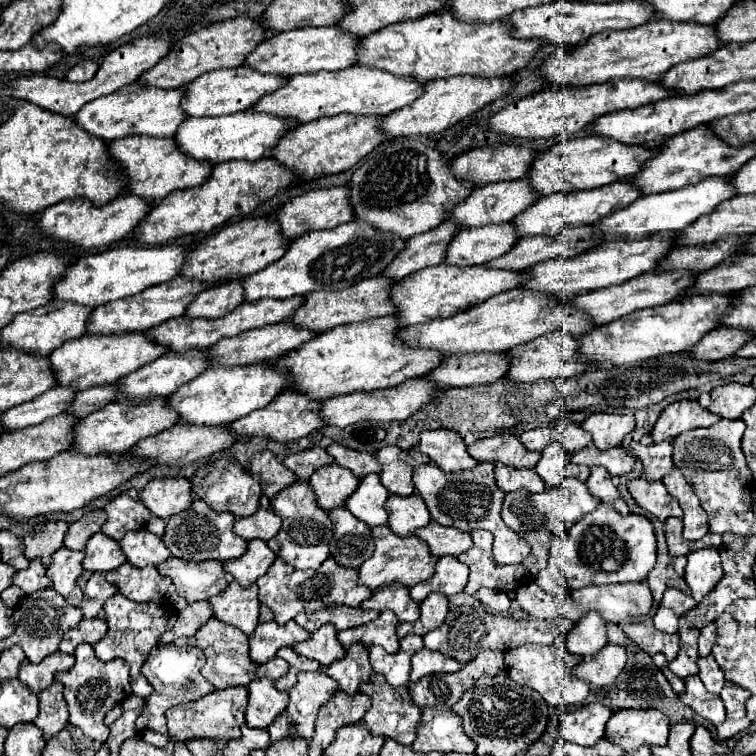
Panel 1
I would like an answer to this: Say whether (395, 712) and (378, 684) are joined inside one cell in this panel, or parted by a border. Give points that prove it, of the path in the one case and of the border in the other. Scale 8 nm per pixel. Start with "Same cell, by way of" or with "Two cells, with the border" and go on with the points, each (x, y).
Same cell, by way of (379, 705)

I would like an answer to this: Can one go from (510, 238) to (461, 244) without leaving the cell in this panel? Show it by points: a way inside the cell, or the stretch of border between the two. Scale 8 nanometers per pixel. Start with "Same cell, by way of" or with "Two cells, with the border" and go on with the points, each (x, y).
Same cell, by way of (470, 239)

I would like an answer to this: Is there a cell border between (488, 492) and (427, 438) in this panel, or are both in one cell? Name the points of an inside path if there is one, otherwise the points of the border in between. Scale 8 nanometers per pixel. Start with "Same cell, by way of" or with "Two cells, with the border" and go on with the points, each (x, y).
Two cells, with the border (431, 462), (444, 471), (454, 473), (461, 470), (472, 470), (478, 463)

